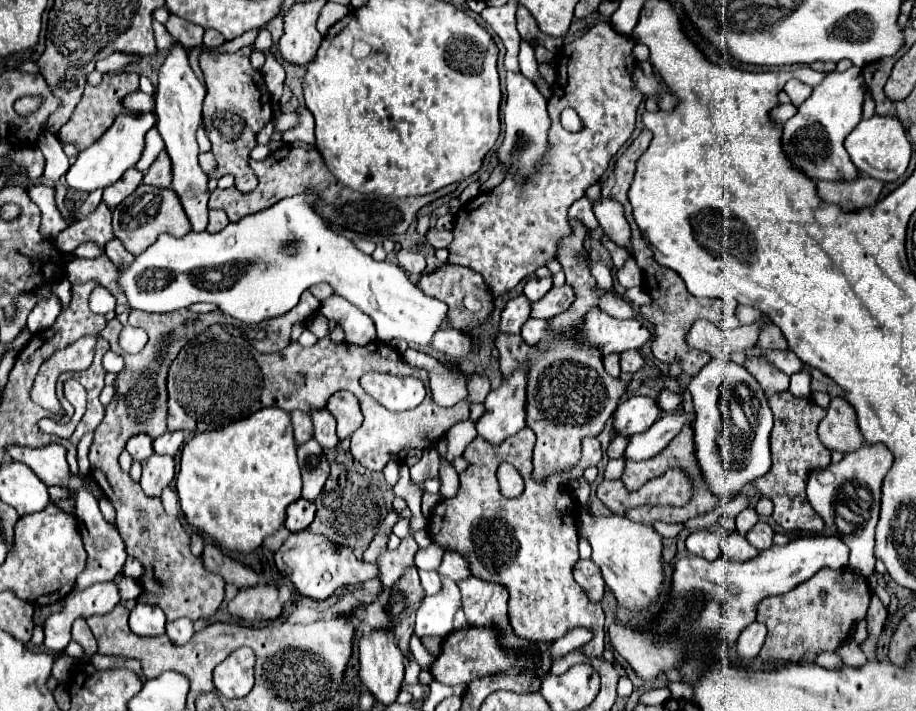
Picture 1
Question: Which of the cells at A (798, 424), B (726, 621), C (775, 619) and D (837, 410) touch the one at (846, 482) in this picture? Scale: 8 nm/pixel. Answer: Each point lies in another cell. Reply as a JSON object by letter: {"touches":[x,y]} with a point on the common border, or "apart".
{"A":{"touches":[809,501]},"B":{"touches":[843,543]},"C":{"touches":[857,573]},"D":{"touches":[855,450]}}

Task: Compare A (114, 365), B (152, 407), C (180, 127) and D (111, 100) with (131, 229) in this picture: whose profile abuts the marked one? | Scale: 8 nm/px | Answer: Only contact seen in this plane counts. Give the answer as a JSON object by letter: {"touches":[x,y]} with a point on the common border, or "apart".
{"A":"apart","B":"apart","C":{"touches":[182,207]},"D":"apart"}

